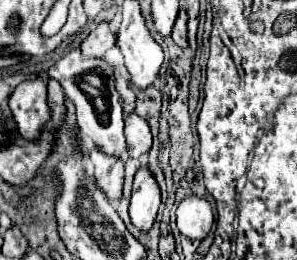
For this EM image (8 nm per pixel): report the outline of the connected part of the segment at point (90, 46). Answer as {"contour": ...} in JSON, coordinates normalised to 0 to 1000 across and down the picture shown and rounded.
{"contour":[[[367,85],[327,92],[273,169],[279,208],[293,223],[300,215],[347,215],[374,177],[387,177],[387,131],[374,123]]]}

